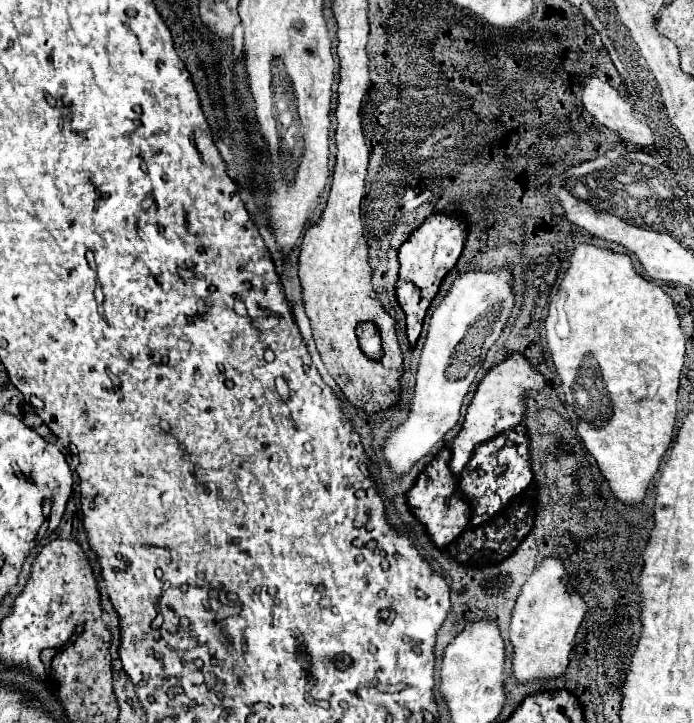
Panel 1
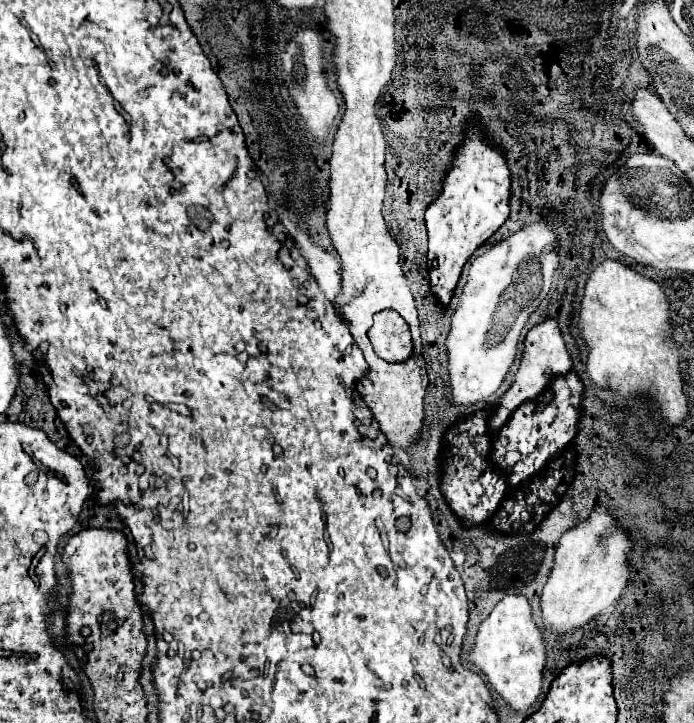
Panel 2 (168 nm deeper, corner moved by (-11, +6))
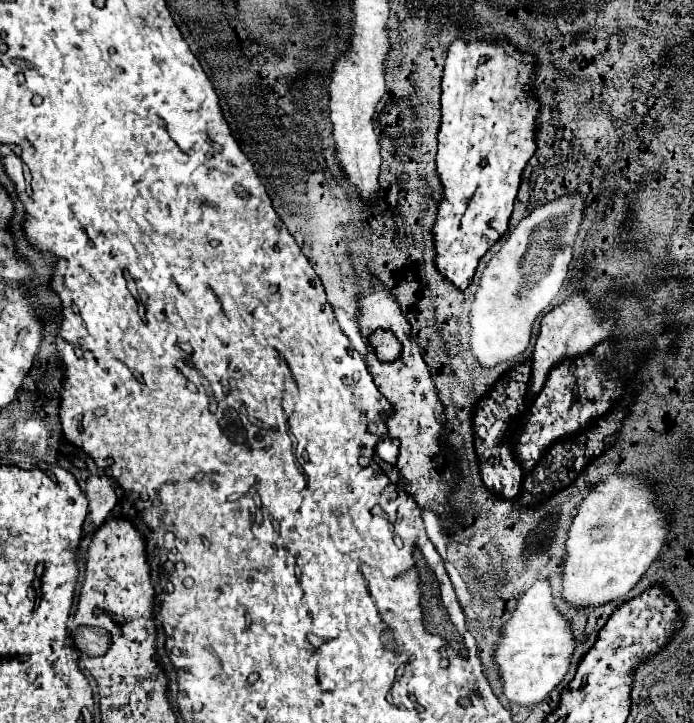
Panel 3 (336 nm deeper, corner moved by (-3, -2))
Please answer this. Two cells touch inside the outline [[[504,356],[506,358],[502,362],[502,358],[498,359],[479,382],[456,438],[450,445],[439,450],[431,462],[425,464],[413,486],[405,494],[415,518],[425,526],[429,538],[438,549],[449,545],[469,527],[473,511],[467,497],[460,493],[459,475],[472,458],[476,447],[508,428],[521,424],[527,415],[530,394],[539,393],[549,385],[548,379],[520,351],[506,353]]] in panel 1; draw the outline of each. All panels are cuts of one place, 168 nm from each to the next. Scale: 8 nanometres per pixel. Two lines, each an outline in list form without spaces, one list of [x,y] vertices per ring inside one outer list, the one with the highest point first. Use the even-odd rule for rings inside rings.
[[[520,351],[506,353],[504,356],[506,358],[502,362],[500,362],[502,358],[498,359],[479,382],[474,398],[467,407],[462,428],[450,443],[452,456],[449,467],[456,477],[463,472],[479,444],[491,440],[497,434],[502,434],[508,428],[521,424],[522,419],[527,415],[530,394],[539,393],[549,385],[548,379]]]
[[[450,445],[444,446],[437,453],[419,472],[416,481],[405,496],[415,518],[425,526],[433,544],[438,549],[443,549],[469,527],[473,511],[467,497],[460,493],[459,477],[450,470],[449,461],[452,456]]]

